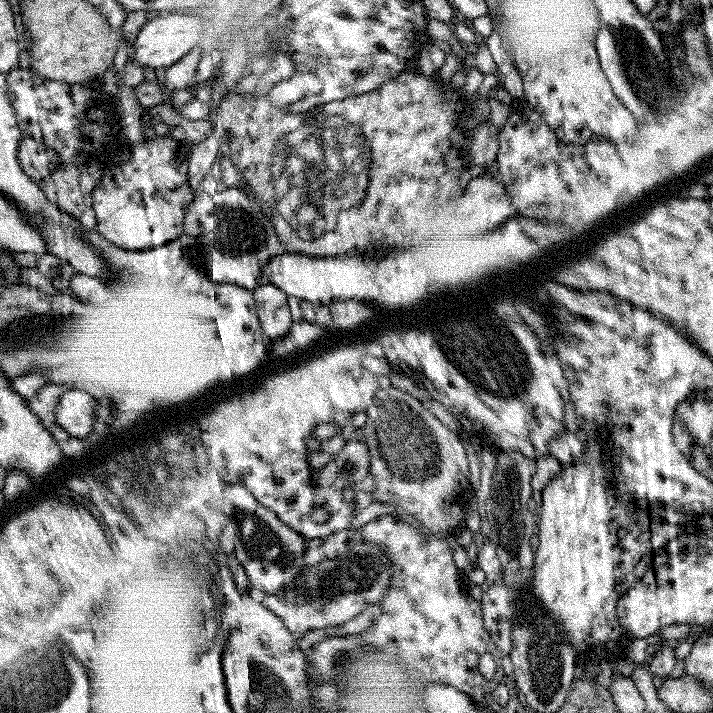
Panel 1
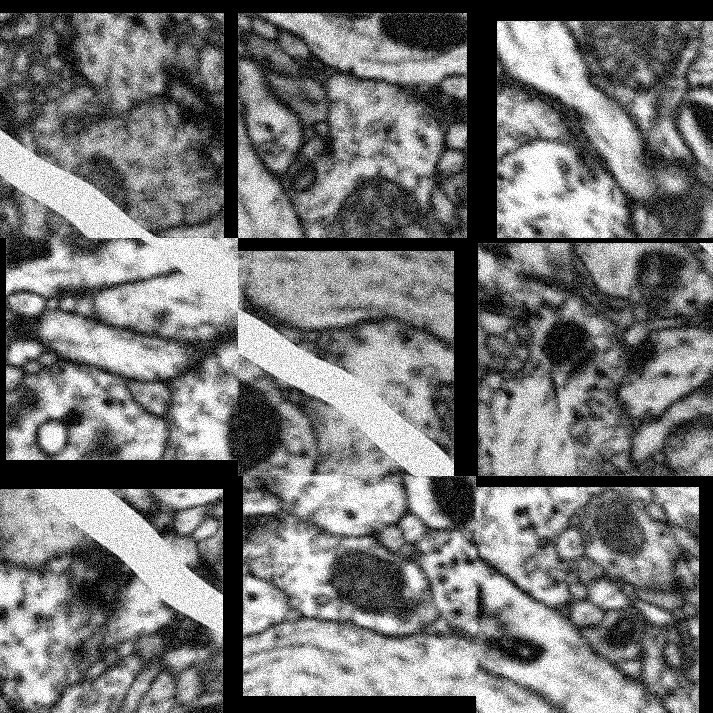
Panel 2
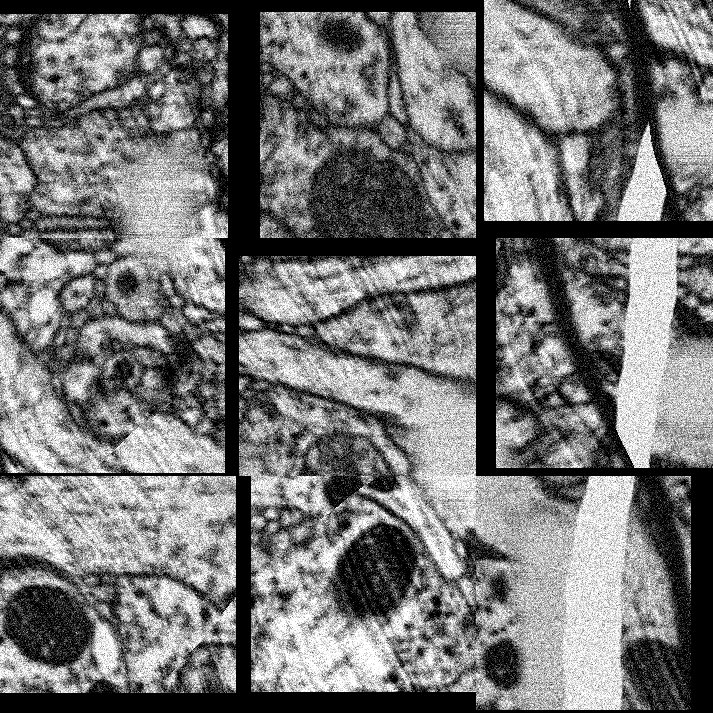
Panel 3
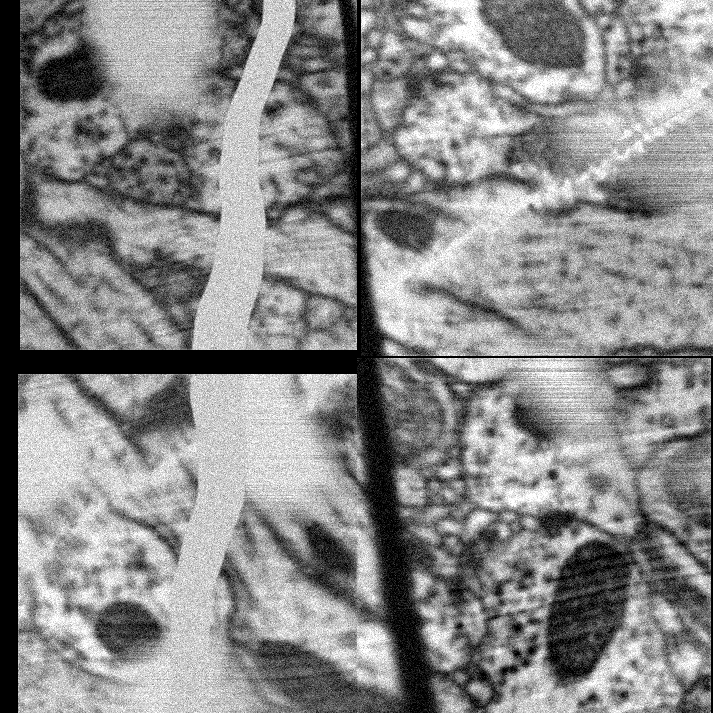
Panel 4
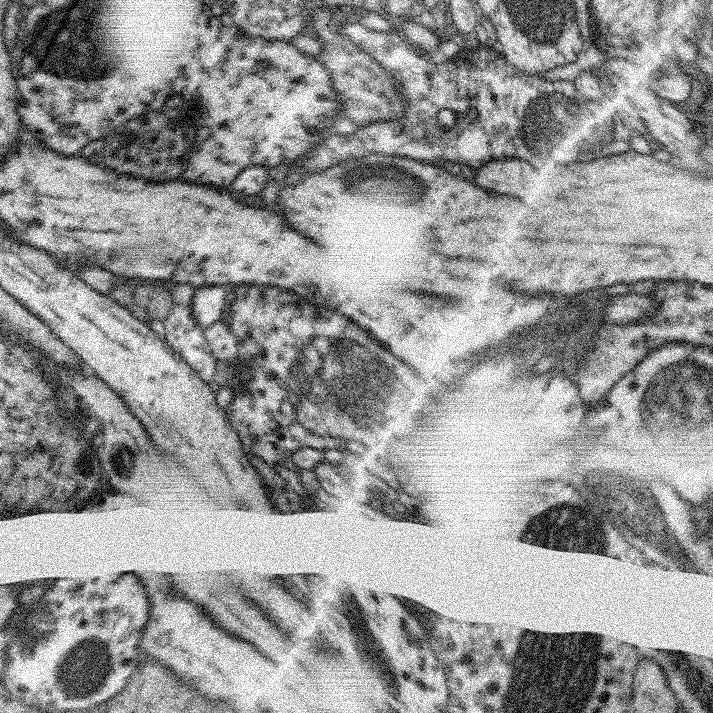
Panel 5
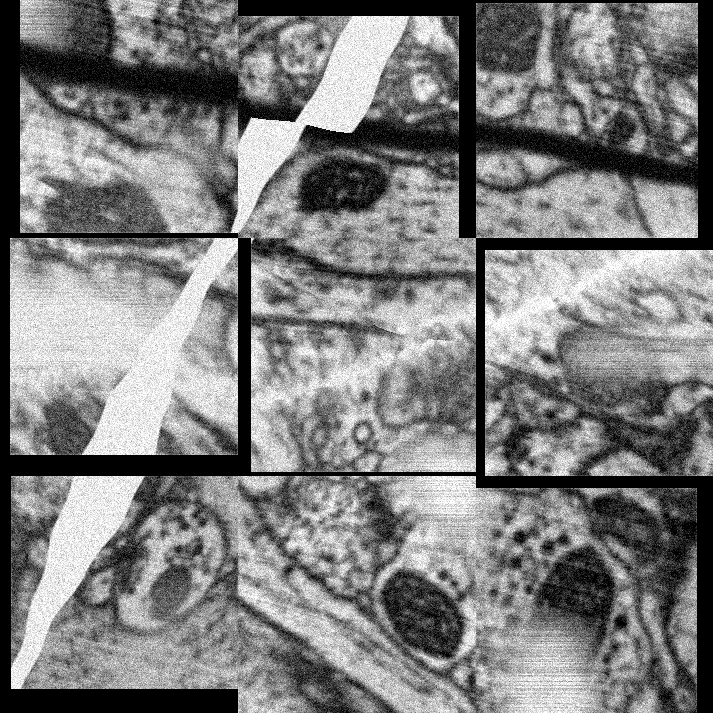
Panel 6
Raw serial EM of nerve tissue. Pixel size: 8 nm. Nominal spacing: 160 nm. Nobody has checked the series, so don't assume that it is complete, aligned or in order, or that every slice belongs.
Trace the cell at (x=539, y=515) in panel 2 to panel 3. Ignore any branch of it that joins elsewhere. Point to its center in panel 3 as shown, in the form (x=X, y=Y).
(x=320, y=464)

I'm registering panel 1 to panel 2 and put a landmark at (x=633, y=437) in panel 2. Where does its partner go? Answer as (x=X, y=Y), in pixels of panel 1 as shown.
(x=645, y=649)

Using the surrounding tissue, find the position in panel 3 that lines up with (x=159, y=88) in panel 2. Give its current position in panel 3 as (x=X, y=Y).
(x=122, y=111)

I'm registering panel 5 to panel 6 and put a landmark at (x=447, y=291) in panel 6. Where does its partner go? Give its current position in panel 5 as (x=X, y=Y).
(x=429, y=316)

